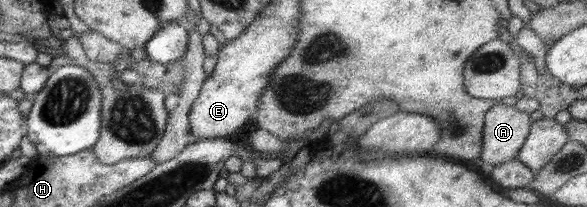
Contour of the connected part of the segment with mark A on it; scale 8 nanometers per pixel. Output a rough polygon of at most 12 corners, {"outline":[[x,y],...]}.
{"outline":[[495,101],[483,119],[484,175],[514,160],[531,116]]}

